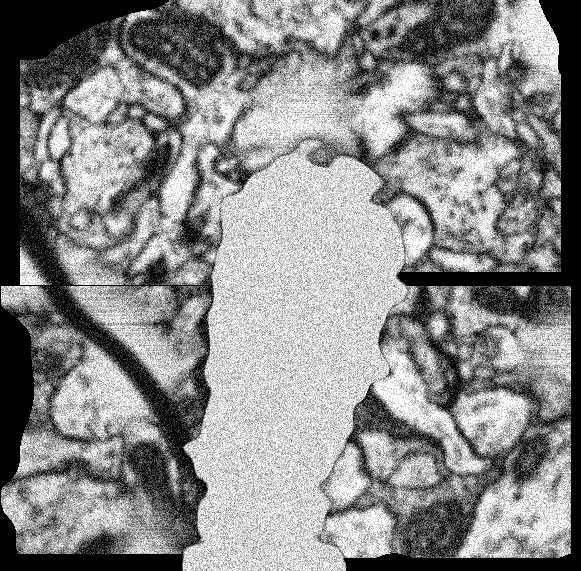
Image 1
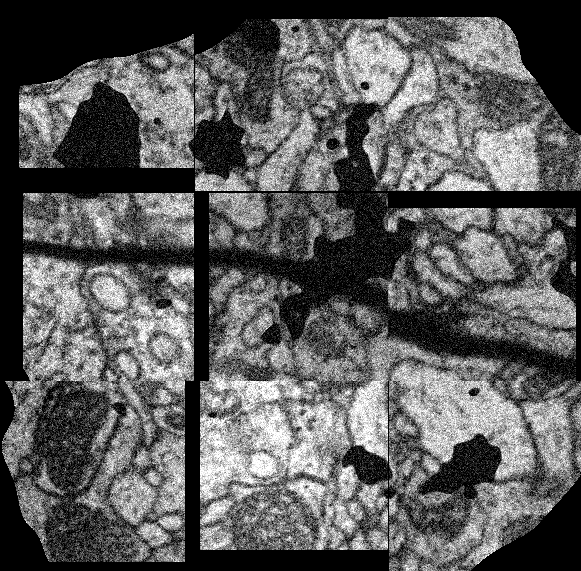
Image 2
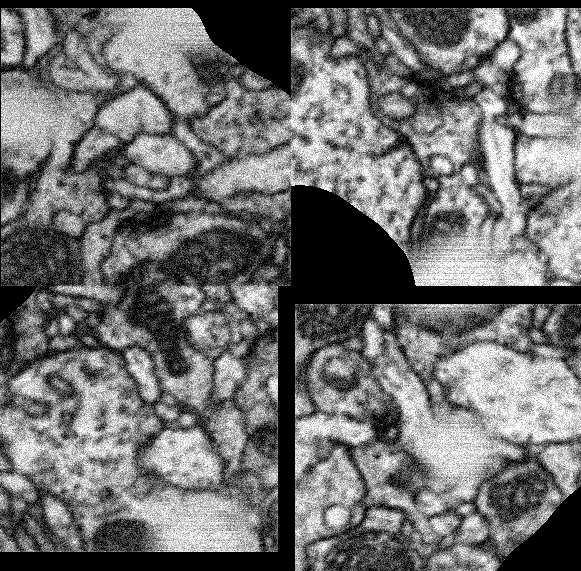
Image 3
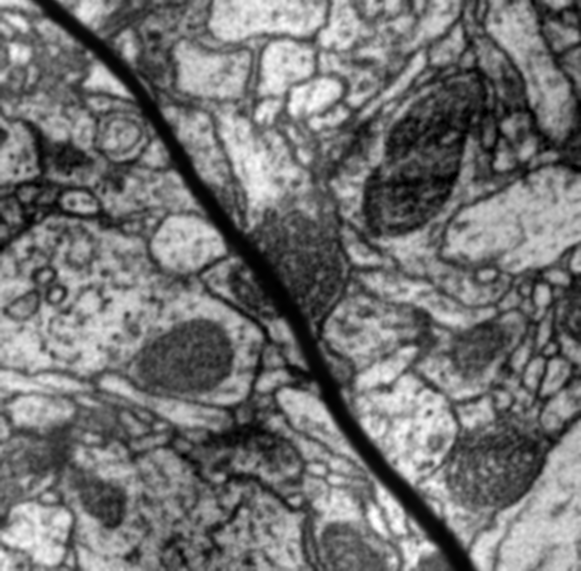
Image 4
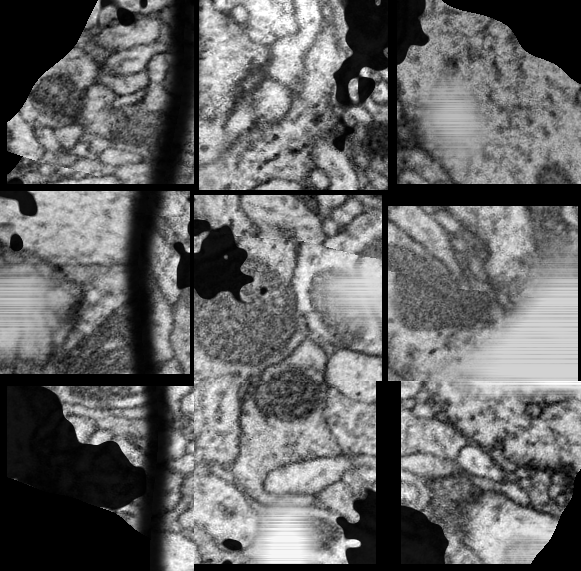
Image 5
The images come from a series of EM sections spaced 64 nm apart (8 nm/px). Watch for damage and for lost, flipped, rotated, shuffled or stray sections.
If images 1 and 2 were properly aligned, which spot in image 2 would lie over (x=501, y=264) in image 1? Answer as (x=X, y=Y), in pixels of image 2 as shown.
(x=220, y=88)

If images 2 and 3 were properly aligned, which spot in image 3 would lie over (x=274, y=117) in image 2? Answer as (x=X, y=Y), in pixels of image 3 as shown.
(x=191, y=368)

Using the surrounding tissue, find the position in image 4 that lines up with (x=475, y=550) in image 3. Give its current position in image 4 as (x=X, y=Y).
(x=573, y=380)

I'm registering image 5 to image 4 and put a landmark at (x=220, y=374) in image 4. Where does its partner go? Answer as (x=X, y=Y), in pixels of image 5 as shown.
(x=377, y=240)

